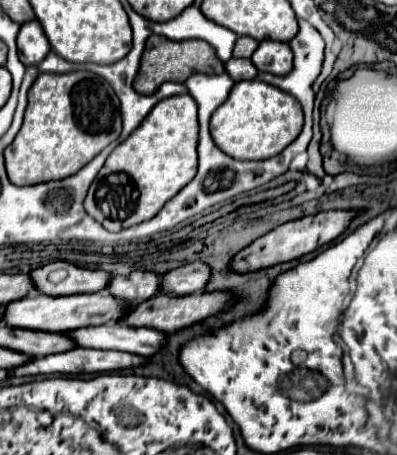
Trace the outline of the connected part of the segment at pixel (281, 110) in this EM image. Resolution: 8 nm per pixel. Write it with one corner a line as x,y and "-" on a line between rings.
262,80
234,84
226,102
212,114
210,132
218,148
238,160
266,160
292,144
304,126
298,100
288,92

